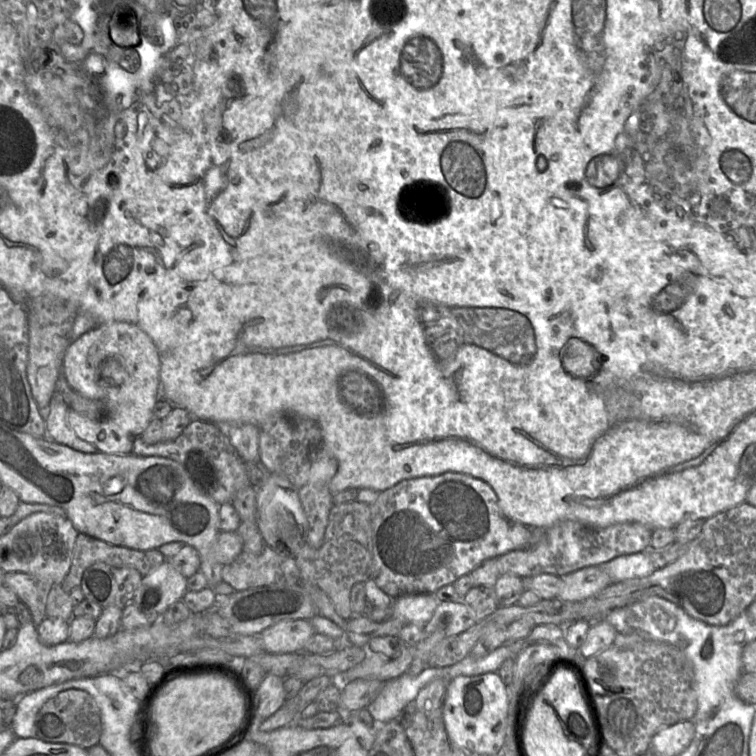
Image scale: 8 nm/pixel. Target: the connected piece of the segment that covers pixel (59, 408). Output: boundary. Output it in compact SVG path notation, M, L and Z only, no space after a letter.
M55 391L48 408L48 417L45 420L46 436L58 444L83 453L97 452L94 445L79 438L71 429L67 421L68 409L61 395Z

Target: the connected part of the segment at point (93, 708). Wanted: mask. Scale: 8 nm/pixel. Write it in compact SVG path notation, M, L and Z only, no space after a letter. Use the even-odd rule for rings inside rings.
M77 689L65 690L44 703L36 715L35 727L35 738L49 743L71 744L87 750L99 744L102 731L100 709L89 693Z

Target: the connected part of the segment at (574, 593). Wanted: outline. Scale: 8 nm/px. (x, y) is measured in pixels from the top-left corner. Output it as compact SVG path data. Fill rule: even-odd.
M600 565L588 566L561 577L562 588L559 592L558 598L570 602L582 601L597 594L613 583L609 575Z

